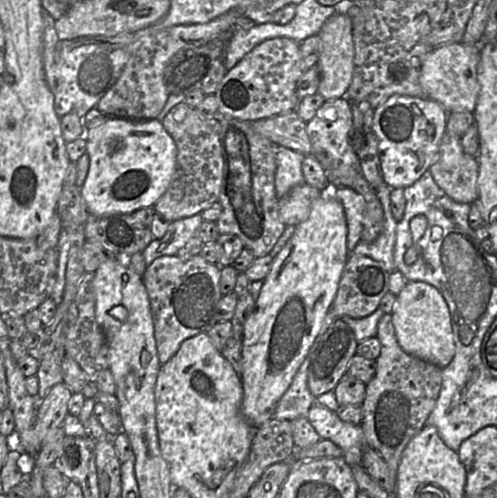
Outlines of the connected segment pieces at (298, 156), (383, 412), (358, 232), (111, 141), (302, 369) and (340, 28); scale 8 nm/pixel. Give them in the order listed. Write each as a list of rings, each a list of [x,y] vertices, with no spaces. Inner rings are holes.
[[[277,147],[275,188],[278,198],[285,196],[293,187],[306,183],[302,172],[304,157],[304,154],[293,149]]]
[[[385,313],[378,323],[377,338],[381,343],[380,355],[376,359],[376,373],[366,385],[366,395],[362,403],[363,419],[361,427],[366,443],[386,462],[392,482],[396,482],[401,455],[408,442],[426,424],[440,394],[442,375],[439,367],[406,353],[397,340],[392,313]]]
[[[338,187],[335,192],[335,197],[344,207],[348,226],[347,248],[350,255],[358,242],[361,241],[365,199],[350,187]]]
[[[108,118],[103,124],[86,129],[84,137],[89,170],[80,192],[90,214],[128,214],[153,207],[169,187],[175,171],[177,147],[156,118],[146,121]]]
[[[309,353],[299,367],[287,391],[278,401],[273,417],[278,420],[294,421],[307,417],[308,411],[315,403],[315,397],[308,388]]]
[[[335,13],[323,24],[318,35],[321,39],[321,50],[317,63],[320,70],[317,93],[326,101],[341,98],[345,95],[353,74],[354,42],[352,18],[346,13]]]

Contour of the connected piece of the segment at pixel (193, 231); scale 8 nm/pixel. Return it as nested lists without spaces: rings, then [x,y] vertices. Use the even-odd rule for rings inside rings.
[[[197,213],[170,222],[165,235],[160,239],[153,239],[142,251],[146,265],[160,256],[177,254],[178,250],[197,234],[203,221],[201,214]]]

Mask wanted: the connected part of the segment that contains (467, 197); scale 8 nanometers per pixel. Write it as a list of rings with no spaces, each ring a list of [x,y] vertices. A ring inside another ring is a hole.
[[[446,131],[442,137],[438,155],[428,170],[432,173],[437,185],[454,201],[467,204],[478,201],[479,164],[475,156],[464,152],[461,137]]]

